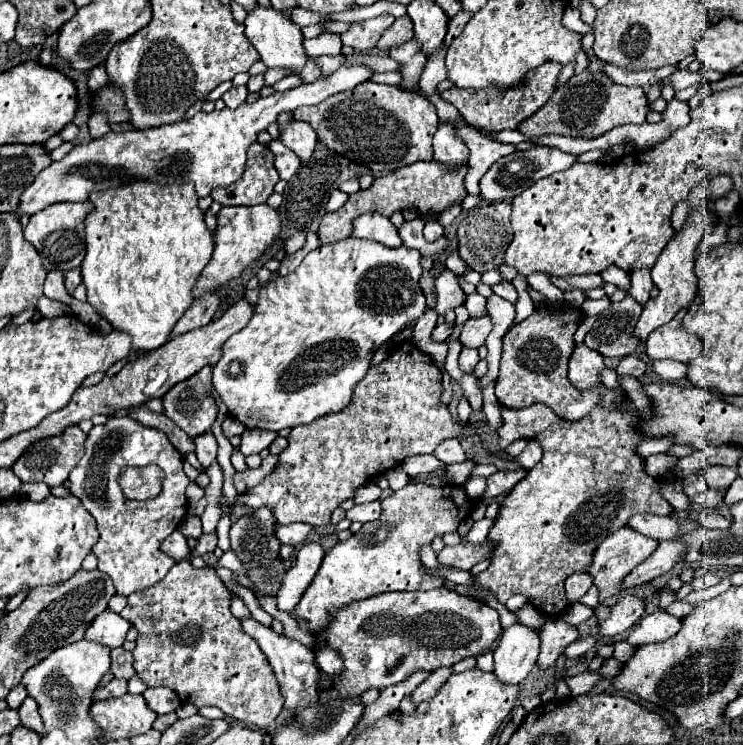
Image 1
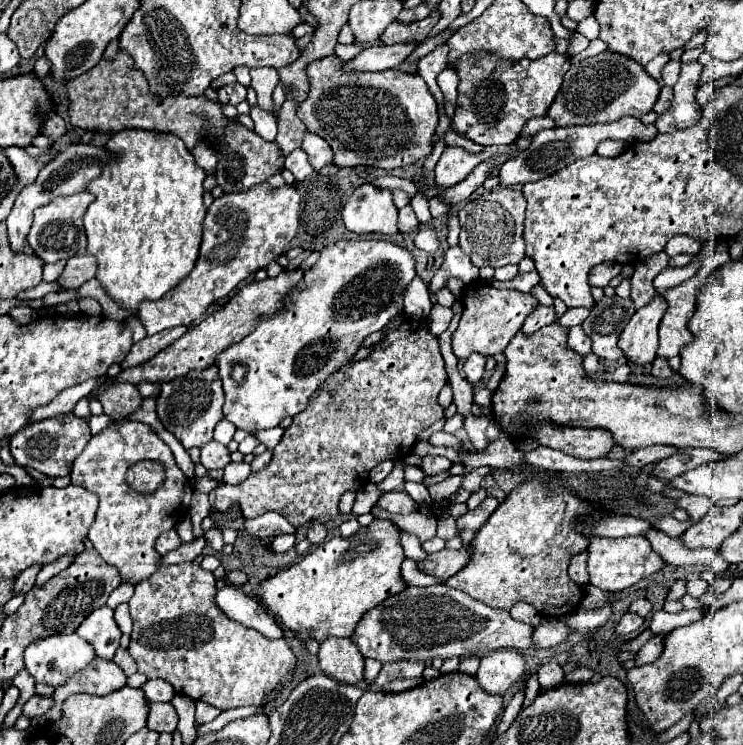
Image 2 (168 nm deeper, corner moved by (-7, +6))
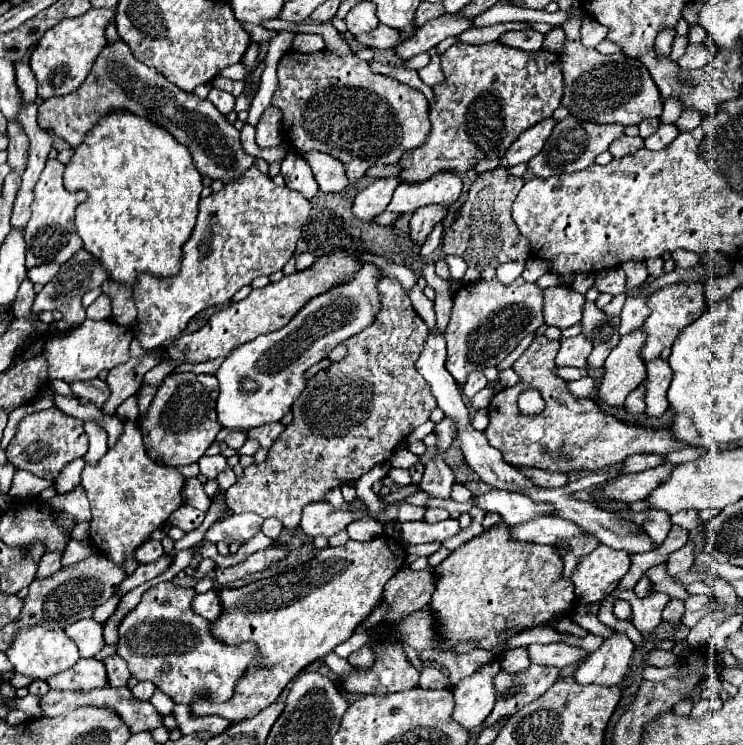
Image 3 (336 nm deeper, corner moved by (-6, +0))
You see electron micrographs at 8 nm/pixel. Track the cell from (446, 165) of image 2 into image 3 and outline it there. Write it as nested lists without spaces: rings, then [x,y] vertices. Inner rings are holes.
[[[450,171],[438,173],[434,179],[420,185],[400,183],[386,209],[402,215],[402,213],[414,213],[414,209],[424,205],[450,207],[458,201],[460,191],[462,191],[462,179],[458,175]]]

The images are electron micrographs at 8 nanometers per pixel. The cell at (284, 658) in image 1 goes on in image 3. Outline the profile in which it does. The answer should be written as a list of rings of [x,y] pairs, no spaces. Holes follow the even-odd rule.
[[[210,589],[206,593],[200,593],[192,599],[192,611],[204,619],[218,619],[218,611],[222,611],[222,607],[218,607],[218,593],[216,589]]]

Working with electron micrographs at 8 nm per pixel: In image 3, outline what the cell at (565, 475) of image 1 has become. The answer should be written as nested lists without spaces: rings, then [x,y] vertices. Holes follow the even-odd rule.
[[[506,523],[492,527],[484,531],[480,537],[474,537],[456,551],[452,551],[438,567],[434,567],[434,575],[438,577],[434,583],[436,589],[432,593],[430,611],[436,619],[440,649],[450,651],[460,641],[476,641],[476,647],[492,651],[504,643],[500,639],[502,631],[510,629],[514,633],[522,633],[536,625],[548,623],[550,619],[554,619],[556,613],[570,615],[570,611],[574,609],[576,595],[572,589],[572,581],[562,577],[562,561],[556,555],[554,547],[536,543],[510,543],[506,531]]]

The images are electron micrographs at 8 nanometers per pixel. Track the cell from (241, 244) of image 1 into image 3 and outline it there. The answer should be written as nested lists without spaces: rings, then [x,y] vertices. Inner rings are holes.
[[[250,167],[238,181],[200,199],[198,221],[182,247],[180,271],[172,277],[138,275],[134,299],[138,307],[138,341],[144,349],[156,349],[176,339],[188,321],[210,305],[222,305],[260,275],[280,271],[296,251],[302,227],[310,215],[310,201],[278,187],[268,175]]]

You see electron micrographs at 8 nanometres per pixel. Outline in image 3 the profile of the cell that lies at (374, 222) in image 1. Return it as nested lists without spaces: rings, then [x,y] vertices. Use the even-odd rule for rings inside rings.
[[[396,177],[376,179],[354,197],[354,205],[352,205],[354,215],[366,223],[372,223],[372,219],[386,209],[396,187],[398,187]]]

